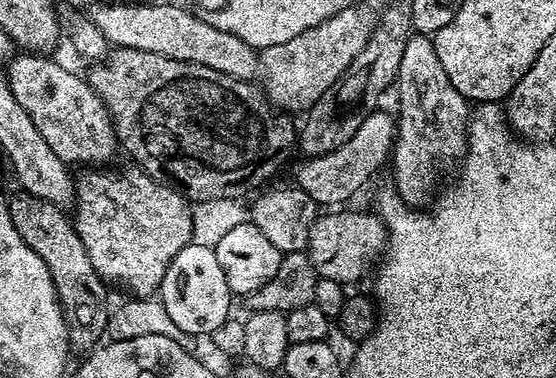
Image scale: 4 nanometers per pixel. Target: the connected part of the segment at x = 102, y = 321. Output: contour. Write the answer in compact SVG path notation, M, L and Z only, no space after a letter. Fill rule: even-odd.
M35 201L27 211L27 227L22 228L24 239L47 260L57 284L57 290L63 305L63 314L67 316L71 332L72 348L91 349L104 338L109 314L107 291L104 280L93 269L89 253L75 232L74 222L58 203Z

